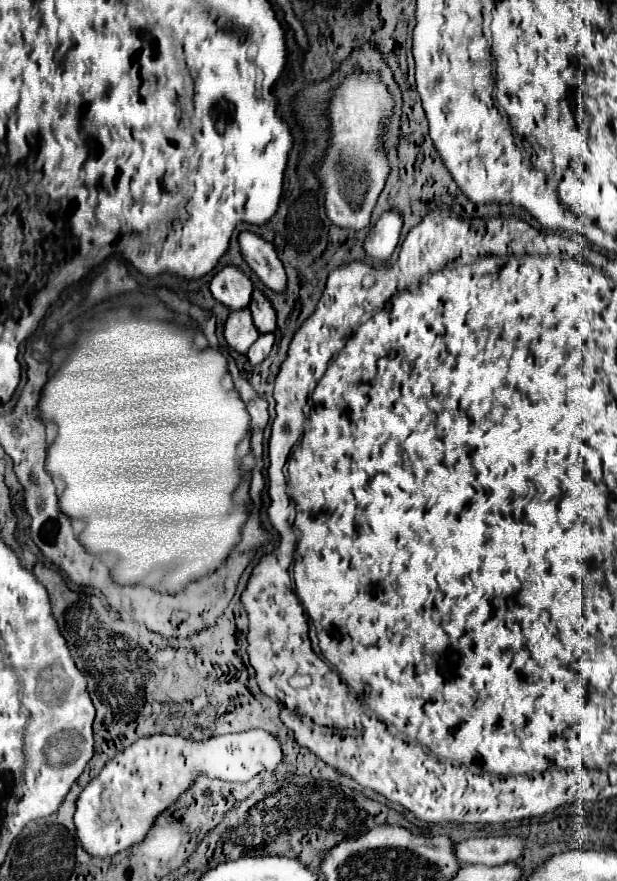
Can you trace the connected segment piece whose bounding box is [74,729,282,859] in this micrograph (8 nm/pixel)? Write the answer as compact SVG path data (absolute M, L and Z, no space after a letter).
M262 729L210 735L202 741L166 733L140 737L114 755L78 795L74 813L76 837L88 855L100 859L112 857L140 843L158 815L174 805L198 777L244 783L258 773L274 771L280 761L282 749L278 739Z

